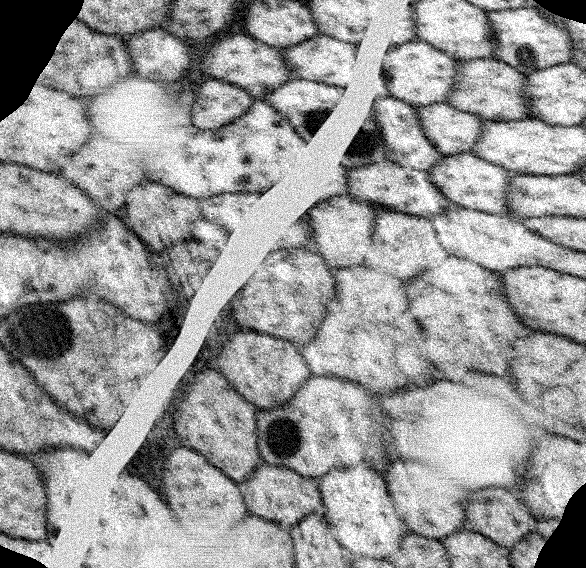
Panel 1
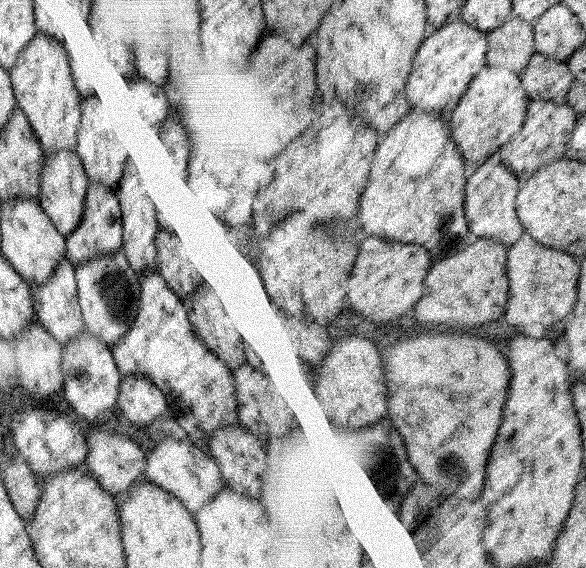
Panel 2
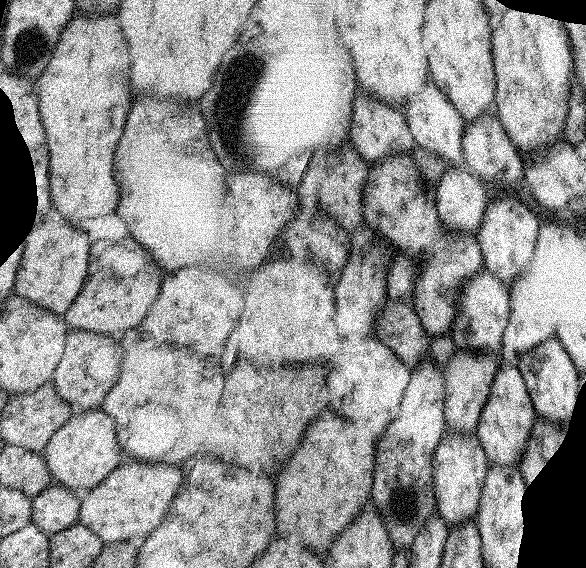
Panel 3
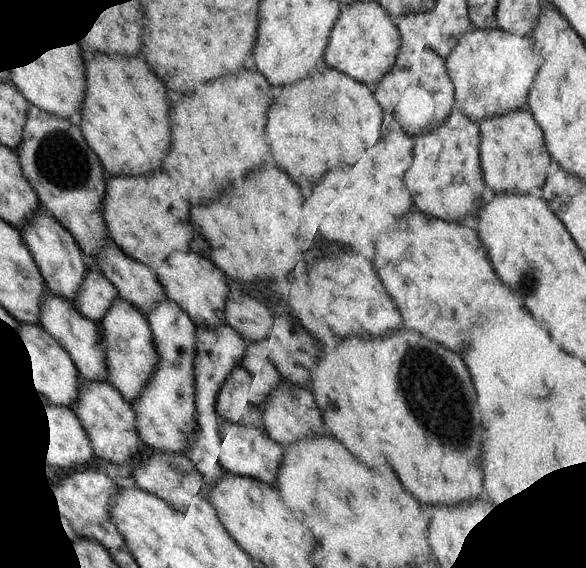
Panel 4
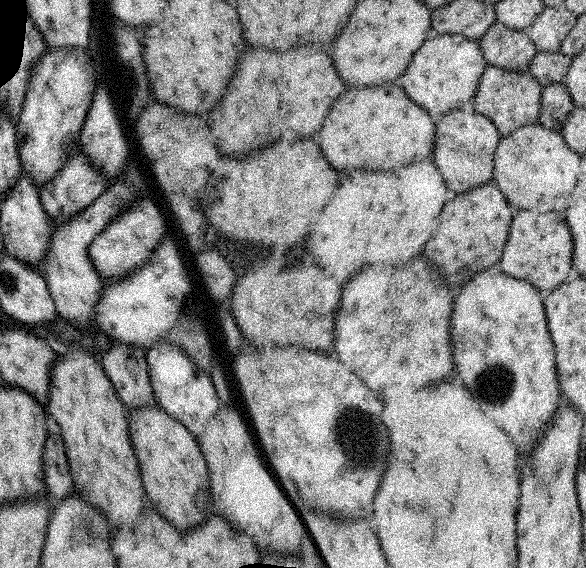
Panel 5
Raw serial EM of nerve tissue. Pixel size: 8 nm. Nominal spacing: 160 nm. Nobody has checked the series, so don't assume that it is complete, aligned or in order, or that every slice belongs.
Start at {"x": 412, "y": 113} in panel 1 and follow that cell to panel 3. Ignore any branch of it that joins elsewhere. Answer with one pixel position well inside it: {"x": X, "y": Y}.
{"x": 470, "y": 376}

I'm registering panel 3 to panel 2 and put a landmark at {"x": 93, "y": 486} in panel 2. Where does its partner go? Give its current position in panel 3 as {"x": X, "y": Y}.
{"x": 507, "y": 95}

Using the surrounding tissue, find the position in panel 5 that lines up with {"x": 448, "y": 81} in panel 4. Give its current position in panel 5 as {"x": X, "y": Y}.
{"x": 499, "y": 172}

